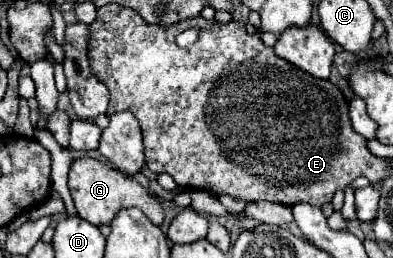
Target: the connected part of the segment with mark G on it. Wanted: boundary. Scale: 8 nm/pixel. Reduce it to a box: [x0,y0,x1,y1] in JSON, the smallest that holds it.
[69,159,165,225]

